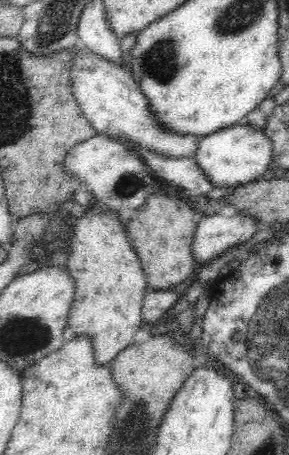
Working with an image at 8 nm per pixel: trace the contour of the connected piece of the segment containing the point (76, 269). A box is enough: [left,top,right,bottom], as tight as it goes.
[66,189,148,365]

